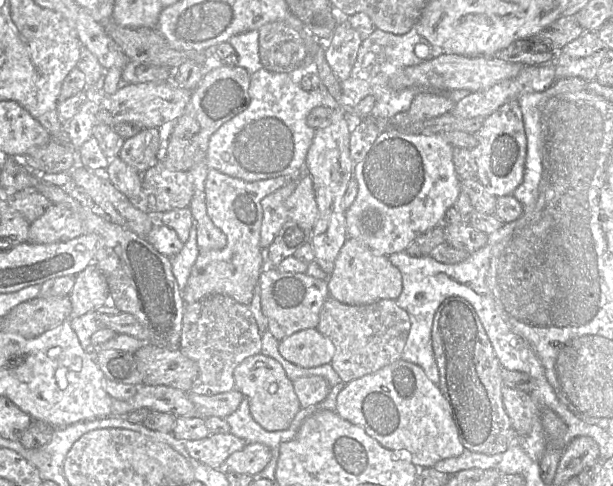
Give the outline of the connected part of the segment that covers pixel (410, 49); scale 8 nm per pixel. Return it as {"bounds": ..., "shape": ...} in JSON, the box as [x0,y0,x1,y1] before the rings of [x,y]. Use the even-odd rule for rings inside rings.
{"bounds":[339,27,434,120],"shape":[[[414,27],[402,35],[394,35],[375,28],[371,35],[361,42],[349,78],[340,82],[342,96],[339,104],[343,105],[343,107],[355,107],[363,98],[371,95],[376,99],[376,103],[370,112],[370,117],[374,120],[389,120],[397,113],[408,112],[417,94],[432,90],[427,90],[423,87],[395,90],[391,87],[391,79],[407,67],[419,65],[434,58],[433,53],[424,59],[419,58],[414,53],[414,48],[417,44],[427,43],[428,41],[420,36]]]}

